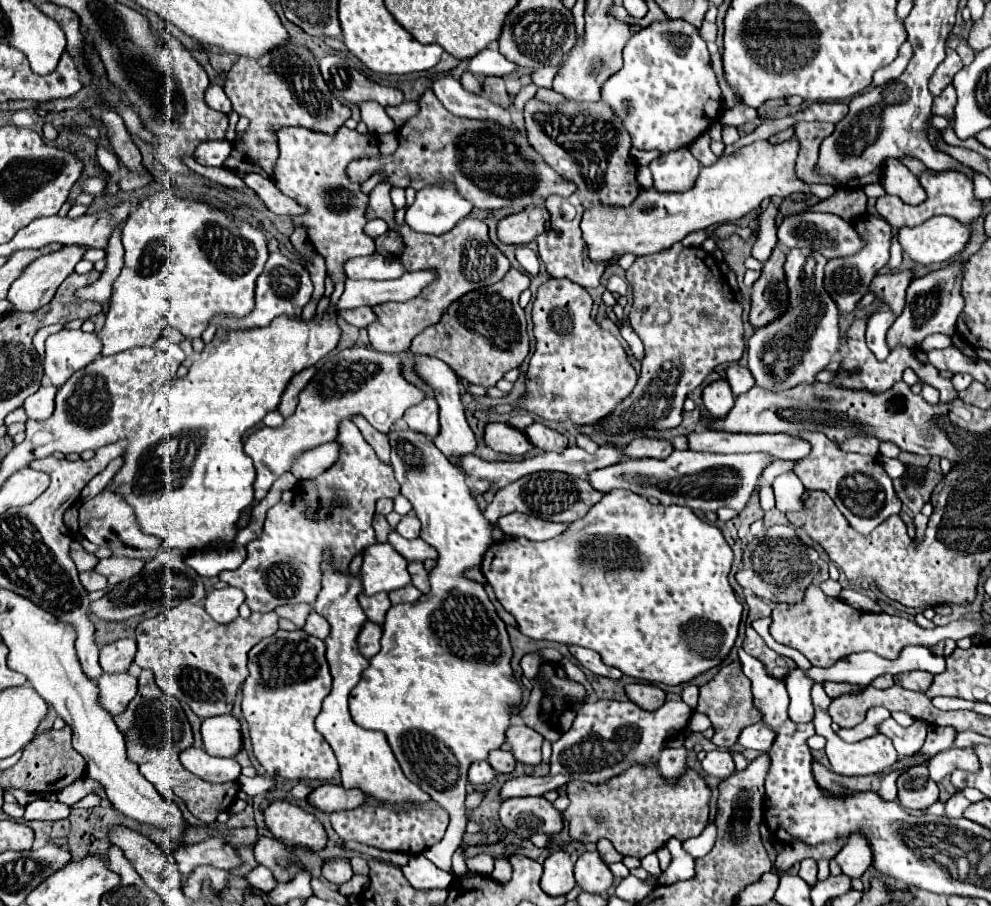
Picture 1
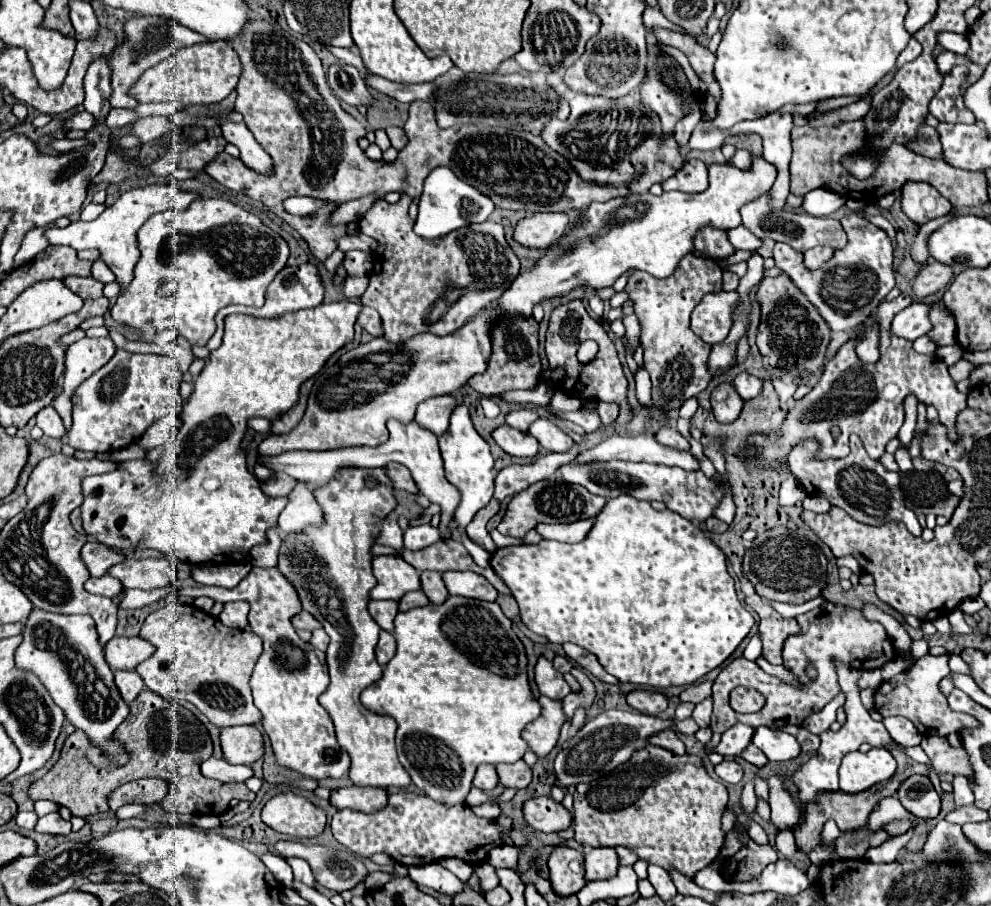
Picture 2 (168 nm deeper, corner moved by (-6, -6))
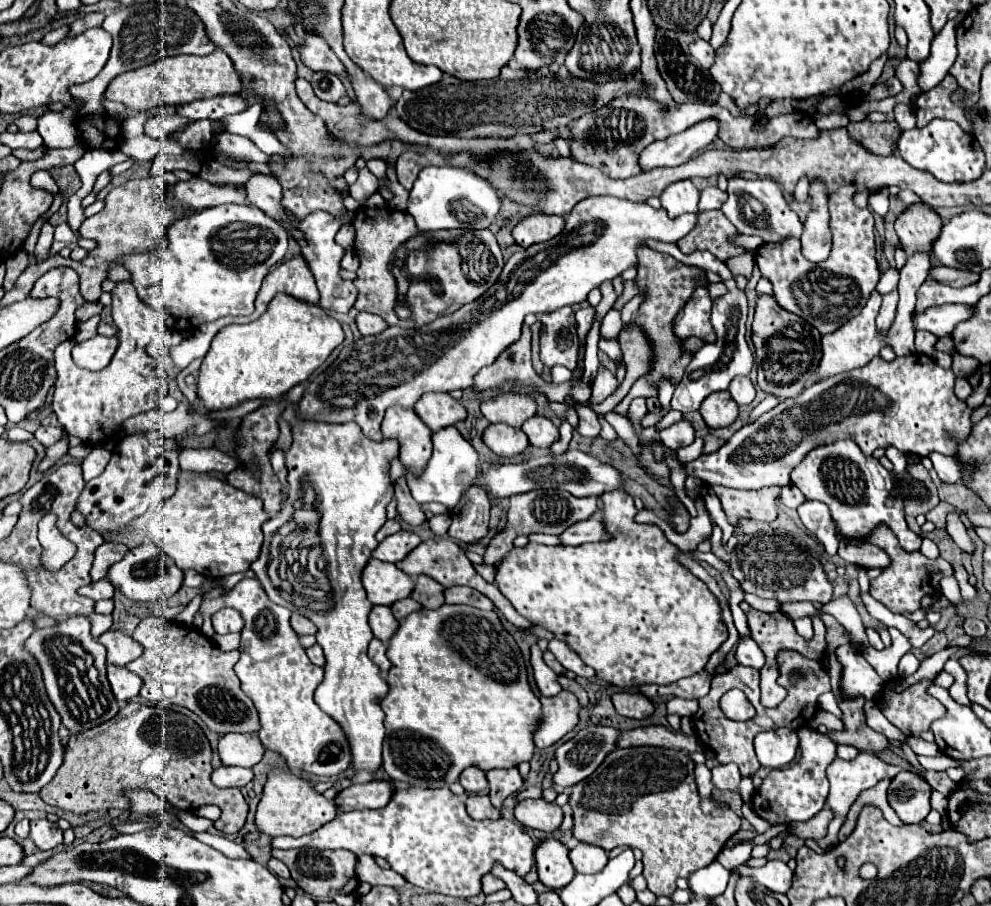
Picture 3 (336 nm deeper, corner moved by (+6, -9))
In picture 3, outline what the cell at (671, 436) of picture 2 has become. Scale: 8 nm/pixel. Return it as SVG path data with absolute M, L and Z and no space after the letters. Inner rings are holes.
M683 419L683 421L679 421L679 423L675 423L675 425L667 427L667 429L663 429L659 433L659 439L661 439L661 443L665 447L669 447L669 449L675 451L675 449L681 449L685 445L691 445L693 439L695 439L695 433L693 433L691 423Z

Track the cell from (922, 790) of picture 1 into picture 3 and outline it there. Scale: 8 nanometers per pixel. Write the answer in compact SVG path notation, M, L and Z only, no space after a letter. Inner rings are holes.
M901 771L891 779L887 801L903 823L921 823L931 811L931 787L915 773Z

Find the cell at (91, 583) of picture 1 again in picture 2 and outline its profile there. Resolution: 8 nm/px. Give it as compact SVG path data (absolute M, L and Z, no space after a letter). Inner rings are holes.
M109 574L101 576L101 578L89 578L85 582L85 590L89 594L99 594L99 596L107 596L107 598L115 598L119 596L119 592L123 590L121 582Z

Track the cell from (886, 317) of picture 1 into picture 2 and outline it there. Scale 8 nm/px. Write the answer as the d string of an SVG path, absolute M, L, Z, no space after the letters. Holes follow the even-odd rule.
M915 302L909 308L905 308L903 312L899 312L891 324L893 334L897 334L905 340L911 340L911 342L925 336L931 330L929 310L931 310L929 304Z

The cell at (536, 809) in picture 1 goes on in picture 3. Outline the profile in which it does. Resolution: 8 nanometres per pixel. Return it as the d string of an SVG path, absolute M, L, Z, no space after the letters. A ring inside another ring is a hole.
M525 799L515 805L515 819L523 827L553 833L563 821L563 811L559 805L543 799Z

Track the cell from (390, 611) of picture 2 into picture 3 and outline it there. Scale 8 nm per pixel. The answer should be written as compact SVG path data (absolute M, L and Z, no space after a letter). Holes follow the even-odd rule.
M373 605L371 613L369 613L369 625L371 631L377 639L381 639L383 643L387 643L391 639L391 635L395 633L399 621L393 617L391 609L385 605Z

